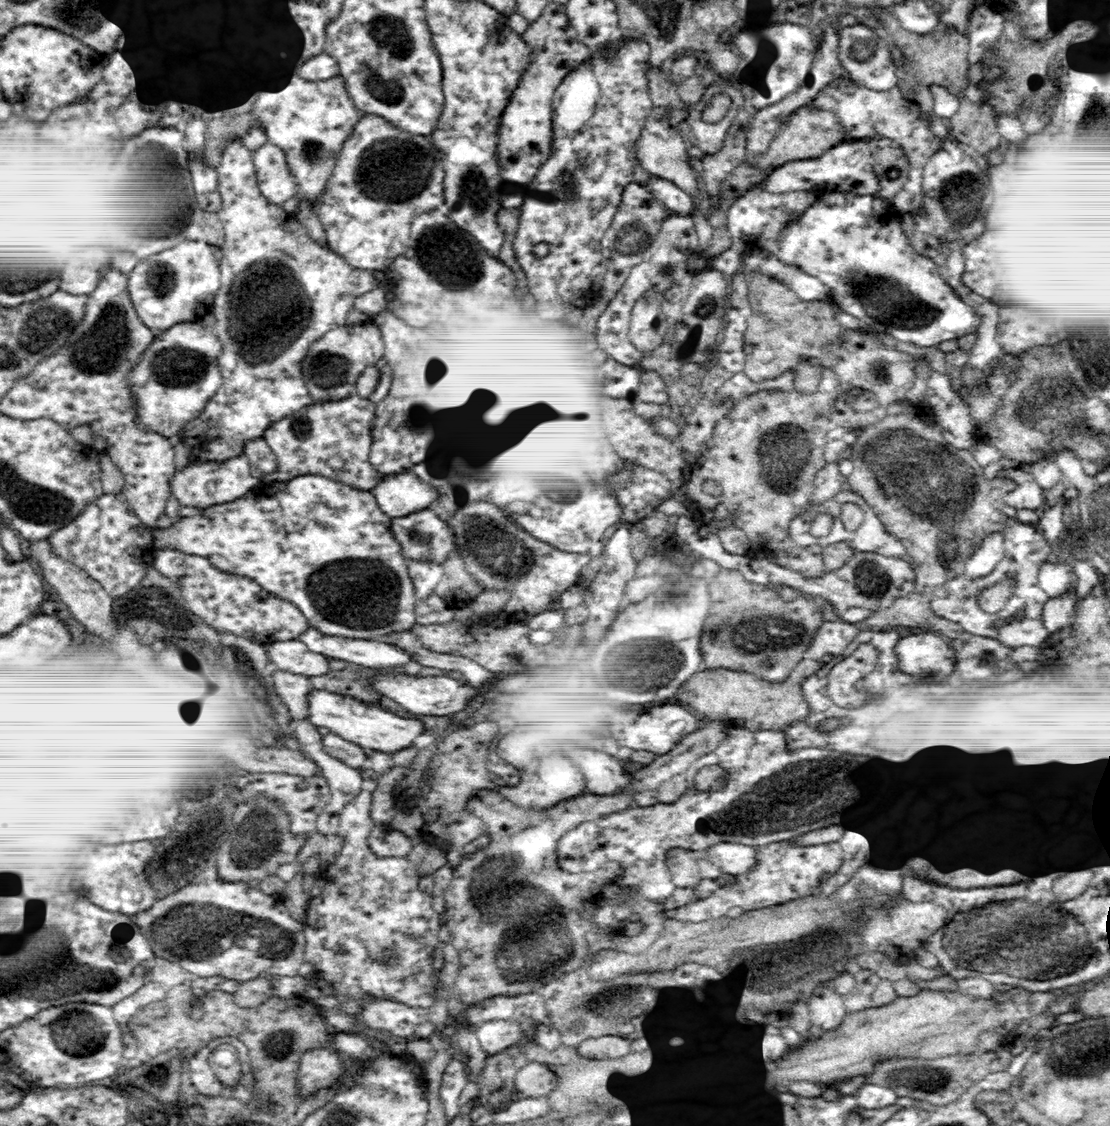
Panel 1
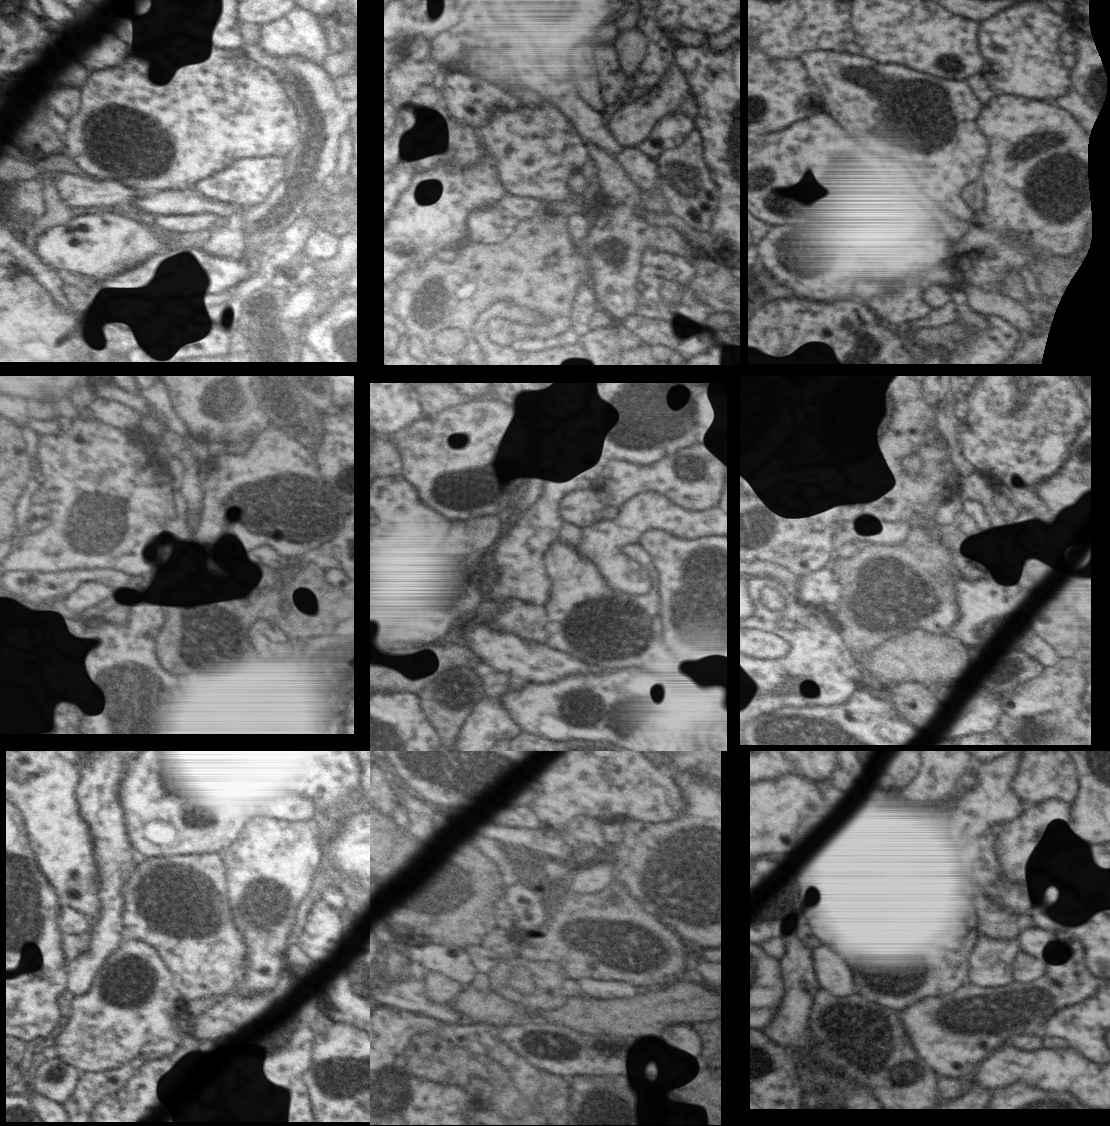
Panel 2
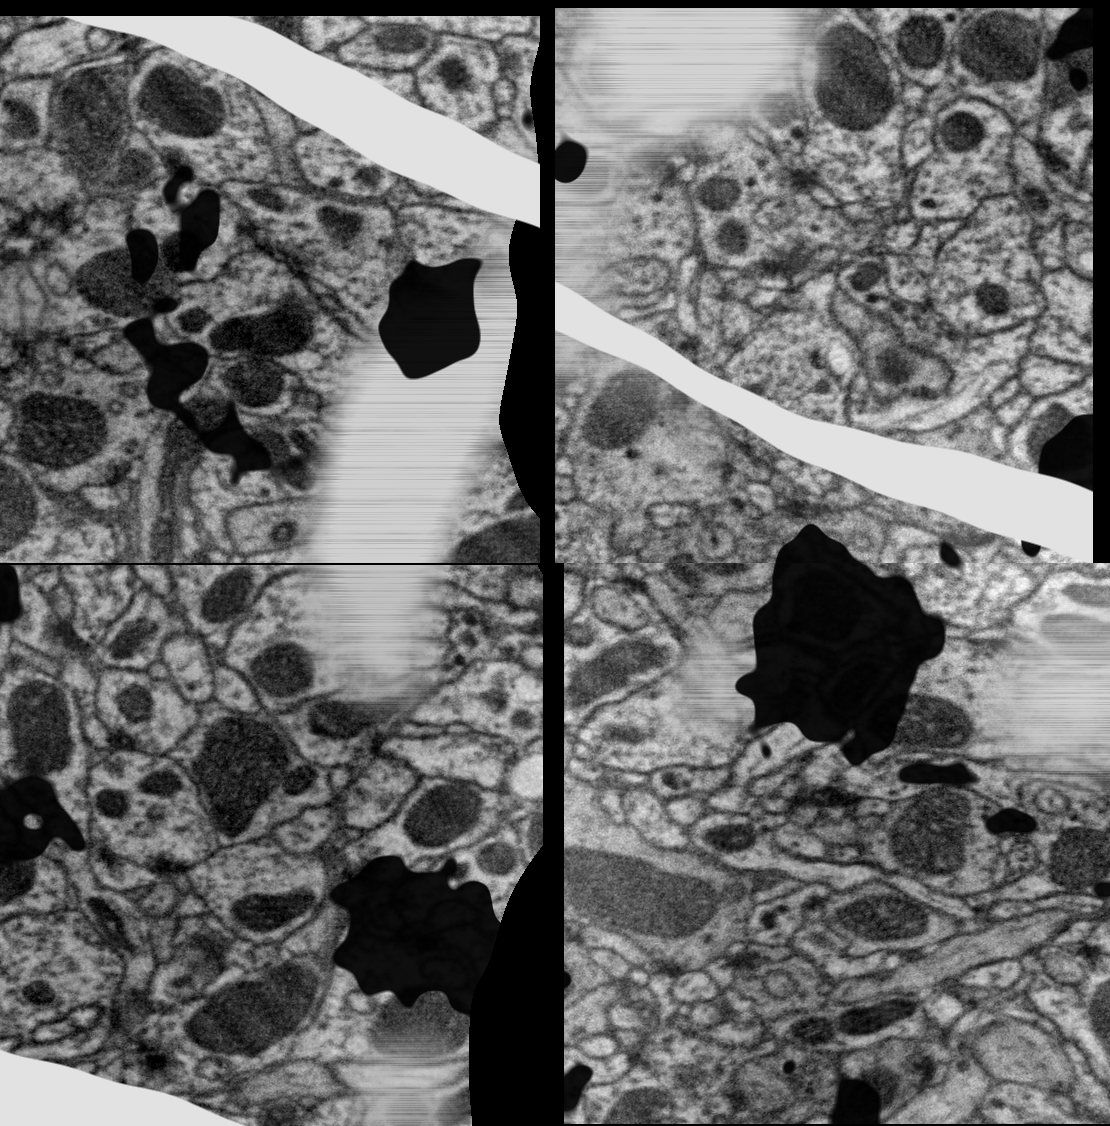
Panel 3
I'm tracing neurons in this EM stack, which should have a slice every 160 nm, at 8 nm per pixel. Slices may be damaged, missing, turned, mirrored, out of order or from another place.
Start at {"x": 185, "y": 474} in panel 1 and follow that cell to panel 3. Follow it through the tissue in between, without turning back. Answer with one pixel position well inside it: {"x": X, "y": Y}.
{"x": 118, "y": 875}

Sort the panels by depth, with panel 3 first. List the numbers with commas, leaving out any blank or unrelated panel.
3, 2, 1

